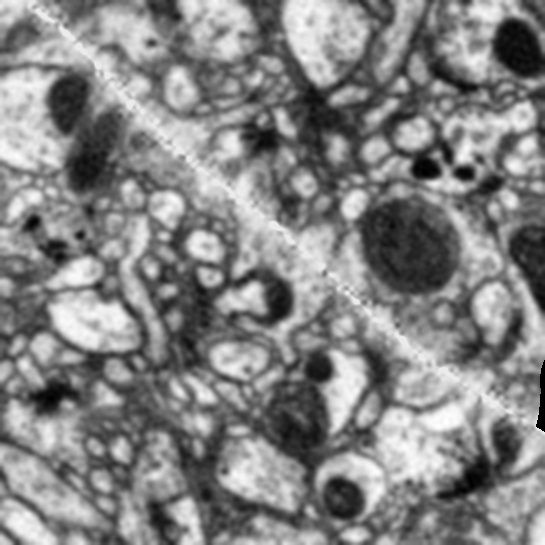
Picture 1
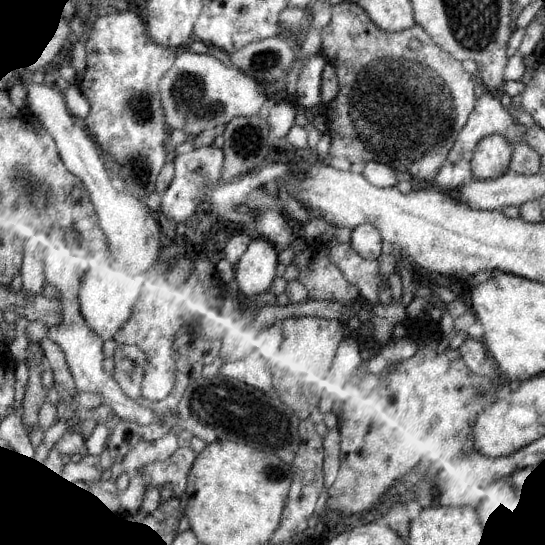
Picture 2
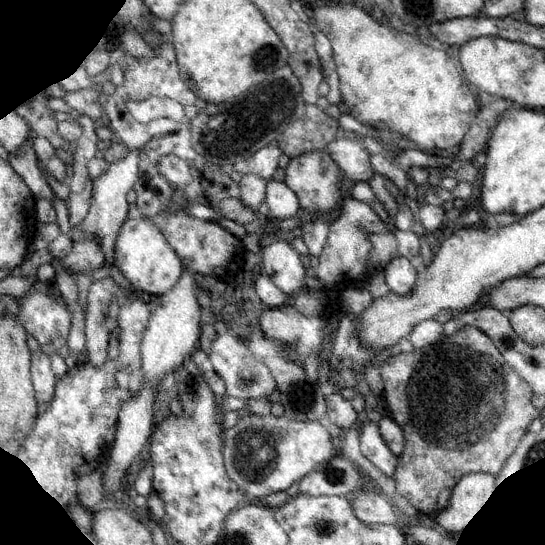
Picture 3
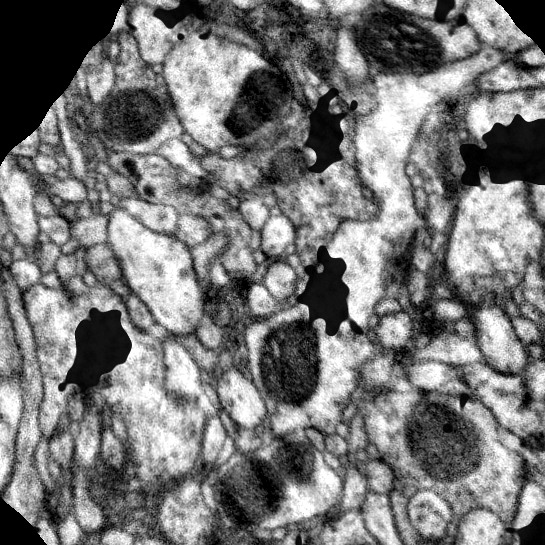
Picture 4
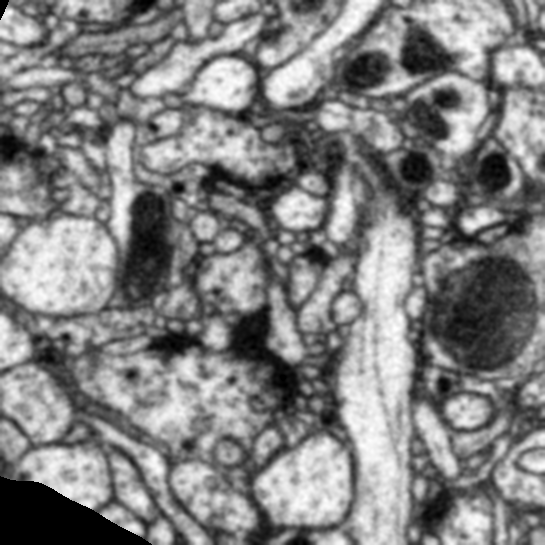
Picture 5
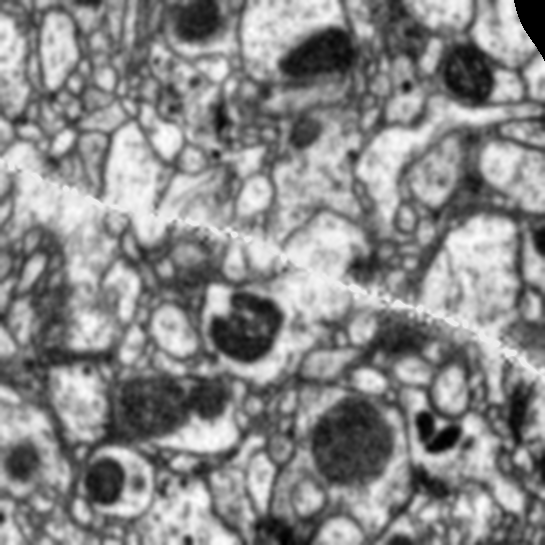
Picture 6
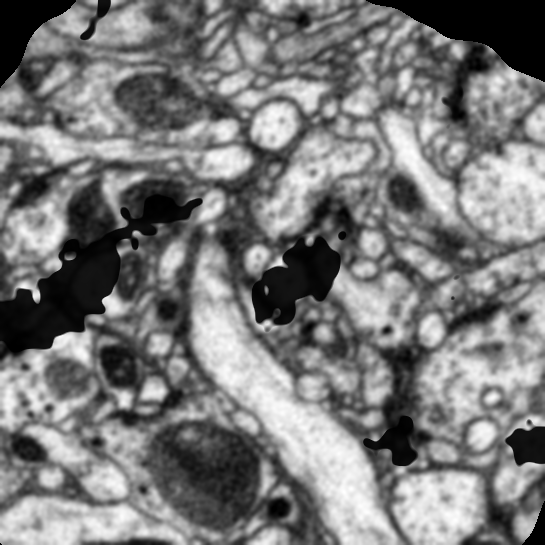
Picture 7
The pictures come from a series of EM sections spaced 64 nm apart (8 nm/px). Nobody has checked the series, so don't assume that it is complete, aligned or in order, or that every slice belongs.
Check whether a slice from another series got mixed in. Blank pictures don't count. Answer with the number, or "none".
none

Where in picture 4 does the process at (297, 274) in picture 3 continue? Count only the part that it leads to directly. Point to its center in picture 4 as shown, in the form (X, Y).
(279, 280)

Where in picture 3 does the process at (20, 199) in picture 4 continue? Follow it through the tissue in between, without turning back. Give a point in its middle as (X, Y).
(11, 133)

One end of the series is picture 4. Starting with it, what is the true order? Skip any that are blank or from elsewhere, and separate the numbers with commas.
4, 6, 1, 3, 2, 5, 7

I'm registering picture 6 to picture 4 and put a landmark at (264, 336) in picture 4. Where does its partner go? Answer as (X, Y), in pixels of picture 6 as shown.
(227, 296)

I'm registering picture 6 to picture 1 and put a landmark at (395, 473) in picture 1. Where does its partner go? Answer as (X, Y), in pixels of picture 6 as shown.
(151, 514)

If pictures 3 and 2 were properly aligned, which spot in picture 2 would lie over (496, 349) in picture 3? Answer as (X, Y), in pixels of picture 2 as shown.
(446, 145)

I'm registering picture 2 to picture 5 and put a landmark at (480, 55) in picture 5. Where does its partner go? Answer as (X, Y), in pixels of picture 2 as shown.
(154, 50)

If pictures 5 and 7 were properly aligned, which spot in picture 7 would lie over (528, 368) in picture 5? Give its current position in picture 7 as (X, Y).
(201, 539)

